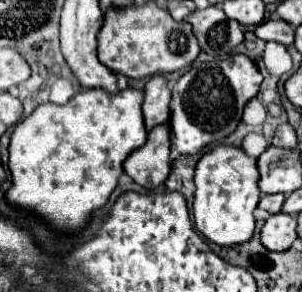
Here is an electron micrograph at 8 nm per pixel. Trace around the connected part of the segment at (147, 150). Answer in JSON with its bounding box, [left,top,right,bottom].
[123,124,171,190]

